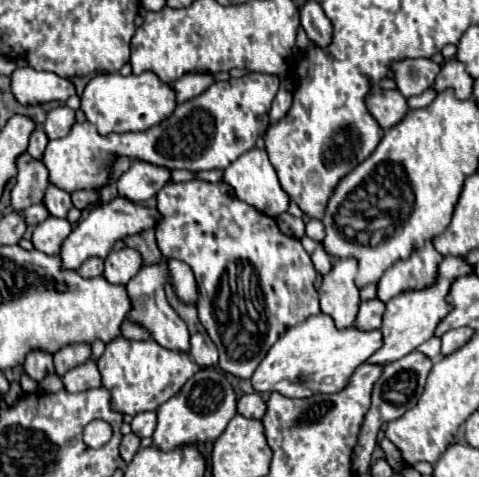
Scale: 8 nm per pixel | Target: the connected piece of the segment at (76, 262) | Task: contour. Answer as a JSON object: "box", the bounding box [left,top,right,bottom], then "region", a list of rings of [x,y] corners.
{"box":[61,199,161,269],"region":[[[113,199],[111,203],[93,207],[85,219],[81,219],[81,223],[75,225],[75,229],[65,237],[65,243],[61,243],[61,267],[65,269],[79,269],[81,263],[89,257],[107,257],[107,253],[111,251],[111,247],[115,245],[115,241],[127,237],[127,235],[135,235],[141,233],[145,229],[155,227],[161,221],[161,213],[157,209],[147,209],[143,205],[135,205],[127,199]]]}

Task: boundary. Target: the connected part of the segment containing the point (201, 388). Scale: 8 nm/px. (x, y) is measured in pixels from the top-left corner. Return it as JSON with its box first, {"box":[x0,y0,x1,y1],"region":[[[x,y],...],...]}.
{"box":[153,367,237,451],"region":[[[207,367],[197,371],[181,389],[177,395],[173,395],[169,401],[165,401],[157,409],[157,429],[153,433],[153,447],[161,451],[171,451],[185,445],[199,445],[203,447],[209,441],[215,441],[227,423],[233,419],[237,405],[237,397],[233,393],[233,387],[225,379],[223,373],[219,373],[215,367]]]}

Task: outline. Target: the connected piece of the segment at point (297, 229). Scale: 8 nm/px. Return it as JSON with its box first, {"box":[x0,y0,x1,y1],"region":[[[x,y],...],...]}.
{"box":[277,213,305,239],"region":[[[289,213],[279,215],[279,217],[277,217],[277,225],[281,227],[281,231],[283,231],[285,235],[291,235],[291,237],[297,237],[297,239],[301,239],[301,237],[305,235],[305,223],[303,223],[303,219],[293,217],[293,215],[289,215]]]}

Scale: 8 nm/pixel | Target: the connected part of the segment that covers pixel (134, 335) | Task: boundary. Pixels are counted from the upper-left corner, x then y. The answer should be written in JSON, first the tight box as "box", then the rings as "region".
{"box":[119,319,149,341],"region":[[[127,319],[121,323],[119,329],[121,329],[121,337],[125,337],[125,339],[137,339],[137,341],[149,339],[149,333],[141,325],[135,325],[135,323],[127,321]]]}

